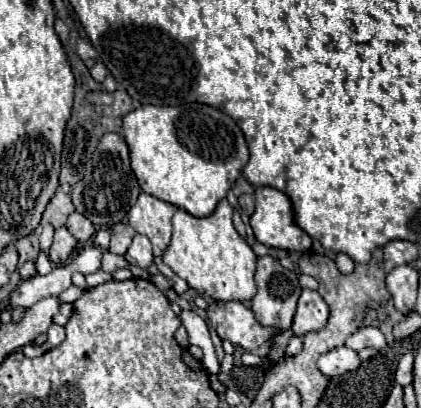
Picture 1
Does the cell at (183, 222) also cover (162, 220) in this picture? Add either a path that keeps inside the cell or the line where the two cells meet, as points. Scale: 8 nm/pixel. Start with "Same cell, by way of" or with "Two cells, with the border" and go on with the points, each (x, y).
Two cells, with the border (162, 256), (172, 238), (172, 219), (177, 208)

